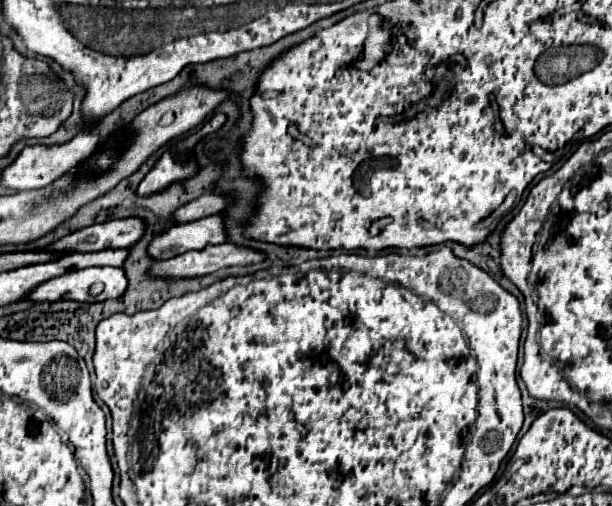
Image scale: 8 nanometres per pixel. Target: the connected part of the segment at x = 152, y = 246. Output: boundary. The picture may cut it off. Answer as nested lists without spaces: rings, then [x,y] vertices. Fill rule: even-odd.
[[[214,214],[164,230],[148,244],[148,256],[154,260],[168,260],[188,250],[204,250],[204,246],[222,244],[224,240],[222,218]]]

